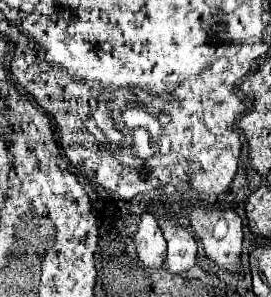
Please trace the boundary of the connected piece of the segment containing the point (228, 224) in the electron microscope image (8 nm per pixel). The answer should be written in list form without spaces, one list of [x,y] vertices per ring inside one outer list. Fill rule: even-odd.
[[[194,206],[188,220],[194,234],[202,240],[204,252],[210,260],[224,270],[240,270],[244,226],[236,210],[208,210]]]

